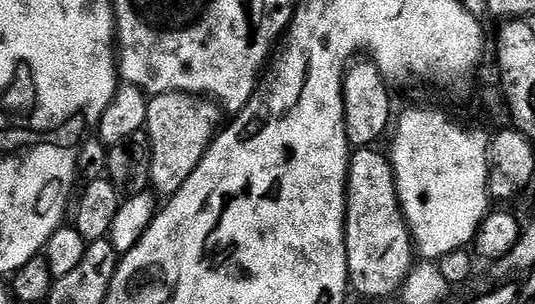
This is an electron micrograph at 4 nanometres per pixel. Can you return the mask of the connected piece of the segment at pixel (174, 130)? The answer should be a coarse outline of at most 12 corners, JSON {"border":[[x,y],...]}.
{"border":[[150,97],[152,185],[174,194],[220,131],[220,105]]}

